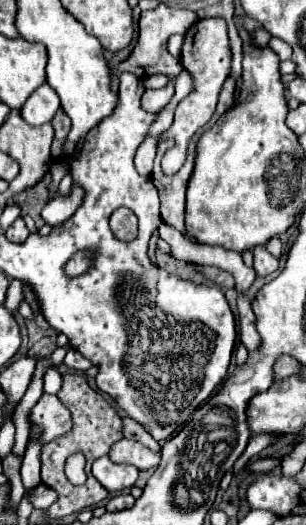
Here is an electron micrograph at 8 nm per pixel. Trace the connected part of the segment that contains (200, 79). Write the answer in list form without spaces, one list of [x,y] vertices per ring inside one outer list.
[[[210,17],[210,19],[200,19],[200,21],[196,21],[194,23],[194,27],[190,27],[190,31],[184,35],[184,45],[182,45],[182,57],[180,57],[180,61],[182,61],[182,67],[190,73],[190,77],[192,77],[192,81],[194,81],[194,89],[178,103],[178,107],[176,107],[176,115],[174,115],[174,123],[172,123],[172,127],[166,131],[166,133],[162,133],[160,135],[160,141],[166,141],[166,139],[174,139],[175,145],[182,145],[182,147],[186,147],[186,156],[187,156],[187,148],[190,137],[200,129],[200,127],[204,127],[208,121],[210,121],[210,117],[214,115],[214,109],[216,109],[216,103],[218,103],[218,95],[220,95],[220,89],[222,89],[222,85],[224,85],[224,81],[226,81],[226,77],[228,77],[228,73],[230,73],[230,59],[232,59],[232,53],[230,53],[230,41],[228,41],[228,29],[226,29],[226,21],[222,19],[222,17]]]

